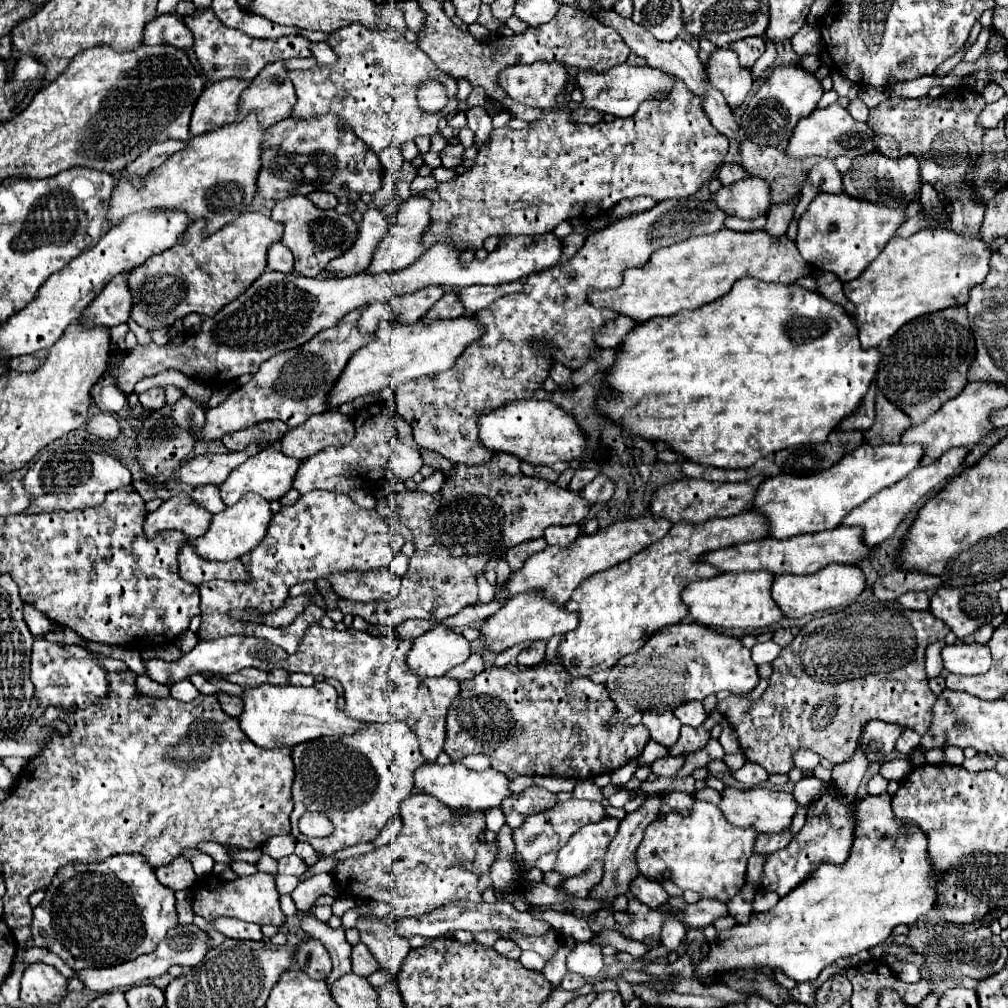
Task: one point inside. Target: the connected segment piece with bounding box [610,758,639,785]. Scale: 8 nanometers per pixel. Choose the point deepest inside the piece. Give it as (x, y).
(622, 775)

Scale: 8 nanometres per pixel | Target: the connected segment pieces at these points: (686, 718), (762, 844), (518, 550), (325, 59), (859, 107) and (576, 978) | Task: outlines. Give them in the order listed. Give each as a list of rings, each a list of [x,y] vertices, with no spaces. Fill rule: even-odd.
[[[688,702],[688,706],[680,706],[680,710],[674,710],[674,716],[692,728],[698,728],[706,720],[704,706],[700,702]]]
[[[784,830],[784,834],[760,834],[754,842],[754,854],[770,854],[780,848],[786,848],[790,844],[790,830]]]
[[[544,538],[528,540],[528,542],[524,542],[524,544],[514,546],[512,550],[508,550],[508,552],[506,552],[506,560],[508,560],[508,564],[510,564],[512,570],[518,570],[518,568],[524,564],[524,560],[526,560],[528,556],[532,556],[532,554],[544,550],[546,546],[548,546],[548,544],[546,544]]]
[[[318,42],[318,44],[312,44],[310,46],[312,50],[312,56],[320,62],[320,64],[330,64],[336,60],[336,54],[332,52],[330,46],[326,46],[326,42]]]
[[[854,98],[854,100],[850,102],[848,112],[850,112],[856,120],[860,120],[860,122],[866,122],[866,120],[868,120],[868,108],[866,108],[858,98]]]
[[[568,972],[568,974],[564,976],[564,980],[562,980],[560,986],[562,986],[564,990],[578,990],[578,988],[582,988],[584,984],[586,984],[586,980],[584,980],[580,974],[570,974],[570,972]]]

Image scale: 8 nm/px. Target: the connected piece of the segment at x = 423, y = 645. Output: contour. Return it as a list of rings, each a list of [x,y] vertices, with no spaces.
[[[438,624],[434,630],[418,636],[406,656],[408,668],[422,678],[448,674],[470,656],[470,644],[464,636]]]

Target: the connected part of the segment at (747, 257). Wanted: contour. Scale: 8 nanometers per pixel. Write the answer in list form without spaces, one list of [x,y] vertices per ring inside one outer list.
[[[720,230],[716,234],[688,238],[680,244],[658,248],[650,260],[640,268],[628,268],[624,282],[616,290],[590,290],[586,300],[594,308],[606,308],[616,314],[630,316],[636,322],[650,320],[654,316],[672,316],[680,310],[694,310],[712,302],[732,288],[732,282],[752,276],[764,282],[792,284],[810,274],[810,266],[800,258],[796,244],[788,236],[772,238],[768,232],[734,232]]]

